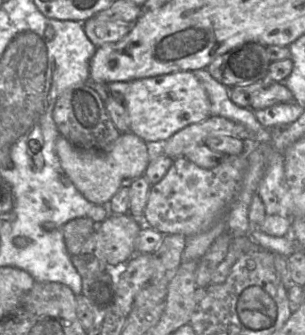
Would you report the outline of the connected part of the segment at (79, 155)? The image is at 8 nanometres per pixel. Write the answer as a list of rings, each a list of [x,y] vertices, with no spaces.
[[[126,132],[106,151],[83,150],[59,135],[55,151],[62,169],[77,190],[89,202],[103,205],[109,202],[123,185],[143,176],[153,156],[153,145],[155,144],[146,143],[135,134]]]

